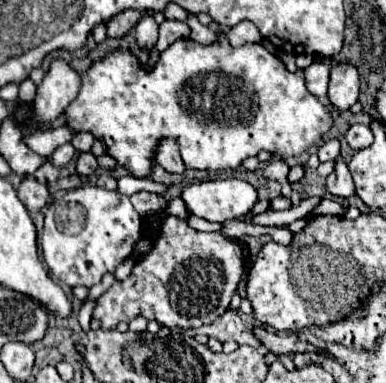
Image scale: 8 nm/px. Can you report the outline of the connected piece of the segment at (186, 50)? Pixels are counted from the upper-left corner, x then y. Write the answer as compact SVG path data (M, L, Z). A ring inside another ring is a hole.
M219 32L217 34L217 42L213 44L199 44L195 40L187 40L187 38L181 38L181 40L175 40L171 46L167 46L161 54L159 54L159 60L155 62L155 68L149 72L145 66L139 64L139 60L135 58L135 54L131 54L129 50L121 50L121 48L115 48L111 52L107 52L101 60L93 62L91 68L83 74L83 86L81 86L81 92L79 96L65 108L65 120L67 120L67 126L79 134L79 132L91 132L97 140L105 140L105 146L107 146L107 154L111 154L123 168L127 168L127 172L135 178L147 178L151 174L151 166L153 166L153 160L155 160L155 154L157 154L157 146L163 138L173 138L177 144L179 144L179 152L181 152L181 158L185 162L187 168L209 168L209 170L223 170L223 168L237 168L245 158L249 156L257 156L261 150L267 150L283 160L289 160L289 158L297 158L301 156L309 146L313 146L315 142L321 140L321 136L325 132L331 130L333 126L333 118L331 118L331 112L327 110L327 106L323 106L313 94L309 94L309 90L305 88L305 78L303 78L303 70L297 70L297 72L289 72L285 68L285 64L275 56L271 54L265 46L261 44L245 44L245 46L239 46L239 48L233 48L229 44L229 40L225 38L225 32ZM247 112L249 112L249 122L243 124L241 118L245 120L247 118Z

